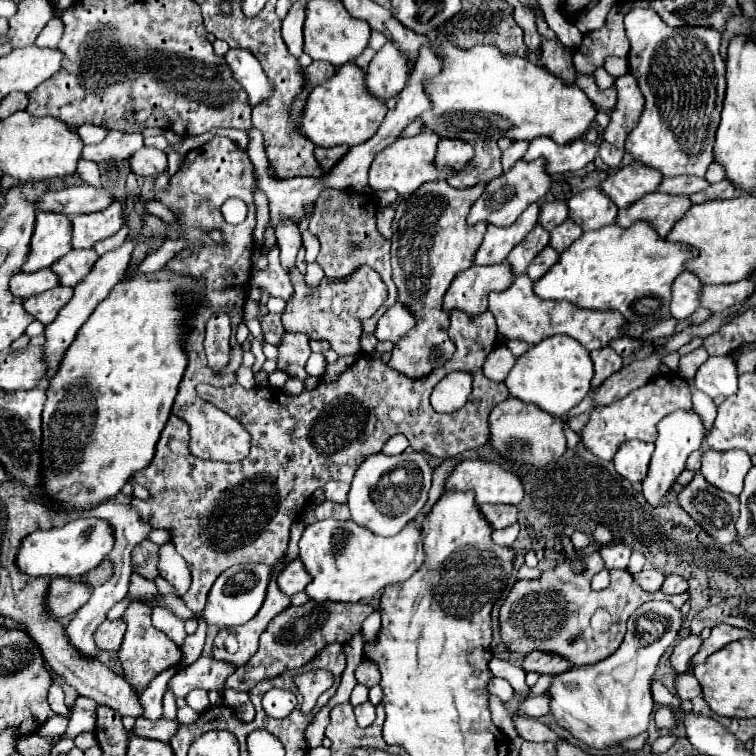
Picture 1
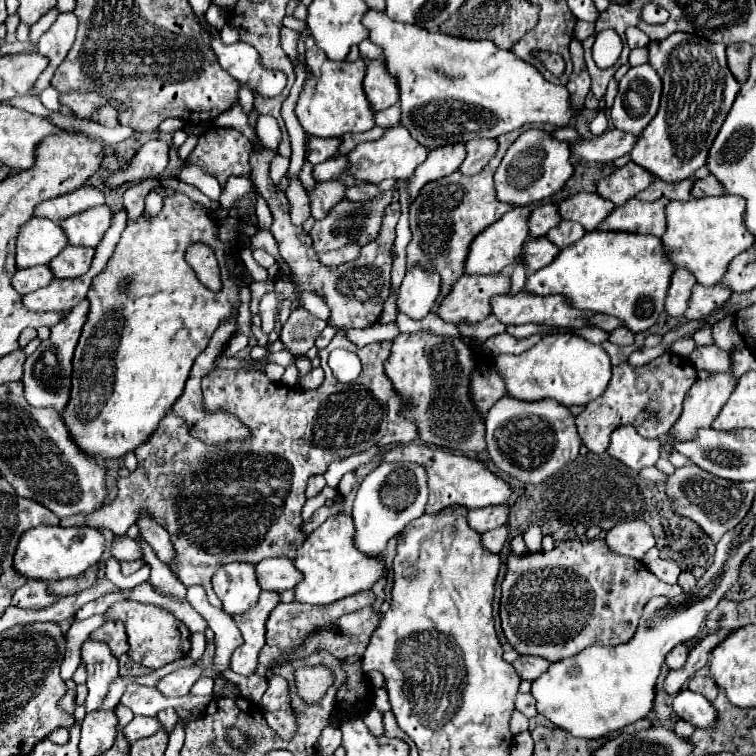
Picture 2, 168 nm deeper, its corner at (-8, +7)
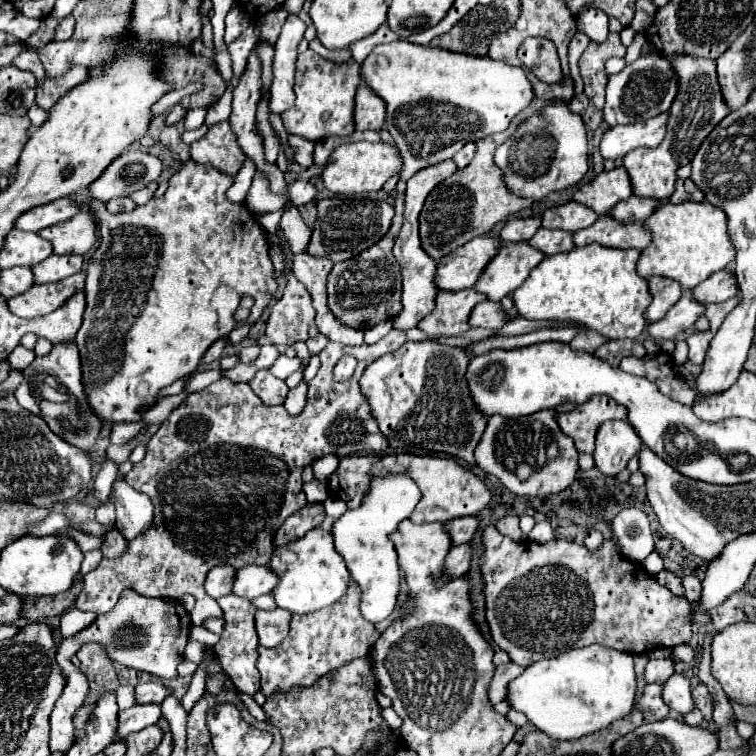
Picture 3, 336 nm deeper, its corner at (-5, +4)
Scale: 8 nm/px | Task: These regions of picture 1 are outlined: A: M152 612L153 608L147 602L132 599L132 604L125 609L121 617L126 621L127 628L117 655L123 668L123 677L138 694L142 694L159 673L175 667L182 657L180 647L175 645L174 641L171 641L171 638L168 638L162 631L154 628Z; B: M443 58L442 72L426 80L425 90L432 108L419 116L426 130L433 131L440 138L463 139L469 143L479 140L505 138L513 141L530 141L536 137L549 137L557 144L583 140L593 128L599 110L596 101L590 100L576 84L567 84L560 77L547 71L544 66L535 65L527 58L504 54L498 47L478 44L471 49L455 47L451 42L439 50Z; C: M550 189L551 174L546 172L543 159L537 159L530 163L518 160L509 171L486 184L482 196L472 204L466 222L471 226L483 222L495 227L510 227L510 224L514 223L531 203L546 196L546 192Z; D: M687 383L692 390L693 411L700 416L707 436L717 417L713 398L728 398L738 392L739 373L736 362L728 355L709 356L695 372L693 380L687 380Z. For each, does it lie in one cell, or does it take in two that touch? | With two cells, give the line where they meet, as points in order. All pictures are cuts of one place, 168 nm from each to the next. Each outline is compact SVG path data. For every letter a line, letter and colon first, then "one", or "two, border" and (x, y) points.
A: one
B: one
C: one
D: two, border (693, 379), (693, 383), (712, 398)

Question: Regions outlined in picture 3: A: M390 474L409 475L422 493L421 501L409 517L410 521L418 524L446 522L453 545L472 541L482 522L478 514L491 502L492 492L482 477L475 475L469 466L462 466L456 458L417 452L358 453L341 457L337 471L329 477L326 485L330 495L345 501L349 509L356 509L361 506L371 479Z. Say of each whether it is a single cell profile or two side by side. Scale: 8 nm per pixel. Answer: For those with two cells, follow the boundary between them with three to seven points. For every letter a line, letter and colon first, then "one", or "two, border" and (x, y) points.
A: two, border (477, 516), (458, 516), (446, 522)

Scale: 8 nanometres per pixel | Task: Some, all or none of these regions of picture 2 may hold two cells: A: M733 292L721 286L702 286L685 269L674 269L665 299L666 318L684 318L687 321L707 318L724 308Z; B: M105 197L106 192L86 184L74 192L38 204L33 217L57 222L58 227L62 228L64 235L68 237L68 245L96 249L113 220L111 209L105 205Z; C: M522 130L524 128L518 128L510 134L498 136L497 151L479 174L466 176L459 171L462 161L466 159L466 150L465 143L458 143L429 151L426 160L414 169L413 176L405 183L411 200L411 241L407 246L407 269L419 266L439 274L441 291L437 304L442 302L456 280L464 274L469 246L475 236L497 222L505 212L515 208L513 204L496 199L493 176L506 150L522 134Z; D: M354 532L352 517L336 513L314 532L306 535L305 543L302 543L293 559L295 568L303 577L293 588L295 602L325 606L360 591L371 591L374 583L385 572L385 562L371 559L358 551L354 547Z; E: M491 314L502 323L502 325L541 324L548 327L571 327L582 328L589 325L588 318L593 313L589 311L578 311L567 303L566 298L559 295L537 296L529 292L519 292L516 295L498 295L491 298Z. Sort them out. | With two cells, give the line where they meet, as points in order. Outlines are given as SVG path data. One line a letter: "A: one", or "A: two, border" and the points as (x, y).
A: two, border (696, 282), (691, 288), (687, 305), (682, 314), (683, 317)
B: two, border (104, 205), (95, 205), (57, 222)
C: two, border (458, 171), (456, 170), (444, 177), (439, 177), (426, 183), (412, 202)
D: one
E: one

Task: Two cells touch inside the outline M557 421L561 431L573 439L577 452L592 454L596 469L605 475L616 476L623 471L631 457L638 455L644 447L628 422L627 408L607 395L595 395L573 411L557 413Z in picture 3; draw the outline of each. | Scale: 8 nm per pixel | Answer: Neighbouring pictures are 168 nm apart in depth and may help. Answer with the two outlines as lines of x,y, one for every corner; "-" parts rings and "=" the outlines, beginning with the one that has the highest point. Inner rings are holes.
595,395
573,411
557,413
561,431
573,439
578,453
592,454
599,427
608,420
628,422
627,408
607,395
=
608,420
599,427
596,436
596,448
592,453
596,469
605,475
616,476
643,447
630,422

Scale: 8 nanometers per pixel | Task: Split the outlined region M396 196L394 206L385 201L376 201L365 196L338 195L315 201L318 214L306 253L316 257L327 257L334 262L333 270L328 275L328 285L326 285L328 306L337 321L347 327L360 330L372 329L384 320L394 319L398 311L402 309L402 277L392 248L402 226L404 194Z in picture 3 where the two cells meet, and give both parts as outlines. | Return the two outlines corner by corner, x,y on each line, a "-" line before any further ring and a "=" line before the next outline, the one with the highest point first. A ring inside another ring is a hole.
404,194
396,196
392,225
386,235
348,261
334,263
333,270
328,275
328,285
326,285
328,306
337,321
347,327
360,330
372,329
384,320
394,319
398,311
402,309
402,277
392,248
402,226
=
338,195
315,202
318,214
306,253
316,257
327,257
334,263
348,261
377,243
377,240
386,235
394,217
394,206
365,196

